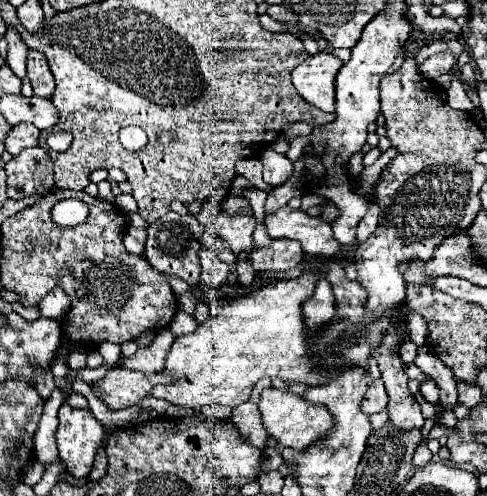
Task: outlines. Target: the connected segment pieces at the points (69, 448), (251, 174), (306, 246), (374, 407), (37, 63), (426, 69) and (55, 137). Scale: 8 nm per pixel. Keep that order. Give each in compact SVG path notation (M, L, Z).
M63 403L59 410L57 448L59 458L73 478L91 474L97 448L105 442L105 426L89 410L71 410Z
M247 158L247 160L239 160L235 164L235 170L239 176L247 178L255 188L259 190L265 190L265 192L271 192L271 186L267 186L261 178L261 170L263 170L263 164L259 158Z
M277 210L263 220L271 238L297 240L309 256L333 256L341 250L341 244L333 238L331 224L321 218L311 218L307 212Z
M373 380L363 396L363 402L361 402L361 410L369 416L369 414L375 414L375 412L381 412L385 406L387 406L387 390L383 386L383 380Z
M29 50L27 56L27 76L33 84L33 92L35 96L43 96L43 98L51 98L53 96L53 74L49 70L47 58L37 52L37 50Z
M445 50L445 52L433 54L433 56L429 56L425 62L421 62L419 72L421 72L425 78L435 80L437 76L447 74L449 68L451 68L451 64L453 64L453 56L451 56L449 50Z
M55 132L55 134L49 134L47 136L47 146L55 152L65 152L65 148L69 148L73 142L73 136L69 132Z

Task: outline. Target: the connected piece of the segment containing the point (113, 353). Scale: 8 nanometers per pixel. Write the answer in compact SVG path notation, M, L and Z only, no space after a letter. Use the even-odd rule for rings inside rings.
M101 342L97 347L97 350L104 359L103 363L109 366L109 370L111 370L111 366L113 366L117 358L121 355L120 345L113 344L113 342Z

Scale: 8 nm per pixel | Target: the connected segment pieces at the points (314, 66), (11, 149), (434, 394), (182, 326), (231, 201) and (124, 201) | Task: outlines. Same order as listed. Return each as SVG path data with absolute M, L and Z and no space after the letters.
M319 52L301 62L293 72L293 86L303 100L323 112L335 112L335 76L343 62L329 52Z
M23 122L23 124L13 126L11 132L7 134L5 150L11 156L17 156L23 148L31 148L31 146L37 146L37 144L39 144L39 130L33 124Z
M425 380L421 382L421 394L429 404L437 404L439 402L439 388L435 384L435 380Z
M183 310L175 312L175 320L171 320L169 328L175 336L187 335L197 328L198 323L196 322L193 315L185 314Z
M227 196L227 198L223 200L223 208L227 208L227 210L237 210L237 208L243 208L247 214L251 214L249 202L247 202L245 198L241 198L241 196Z
M121 194L121 196L117 196L117 198L115 198L115 204L117 204L119 208L123 208L125 212L137 212L137 202L135 202L135 198L133 198L131 194Z

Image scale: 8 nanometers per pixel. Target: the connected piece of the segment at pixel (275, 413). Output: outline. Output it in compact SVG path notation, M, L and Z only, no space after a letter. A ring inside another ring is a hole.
M267 388L261 392L259 412L261 412L261 420L267 436L273 438L279 446L287 446L299 452L307 450L309 444L313 444L315 440L321 440L333 428L333 418L325 408L309 404L301 396L283 392L277 388Z

